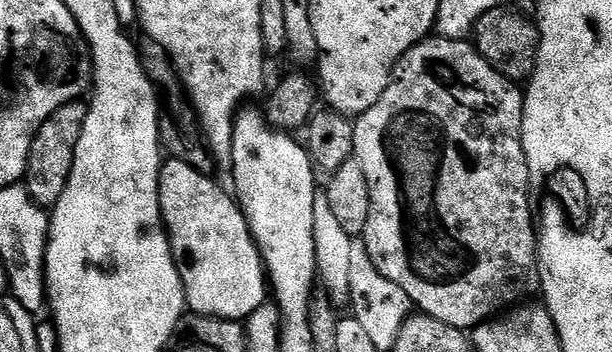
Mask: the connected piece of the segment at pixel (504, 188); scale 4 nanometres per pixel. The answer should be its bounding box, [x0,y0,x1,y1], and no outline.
[354,37,542,329]

